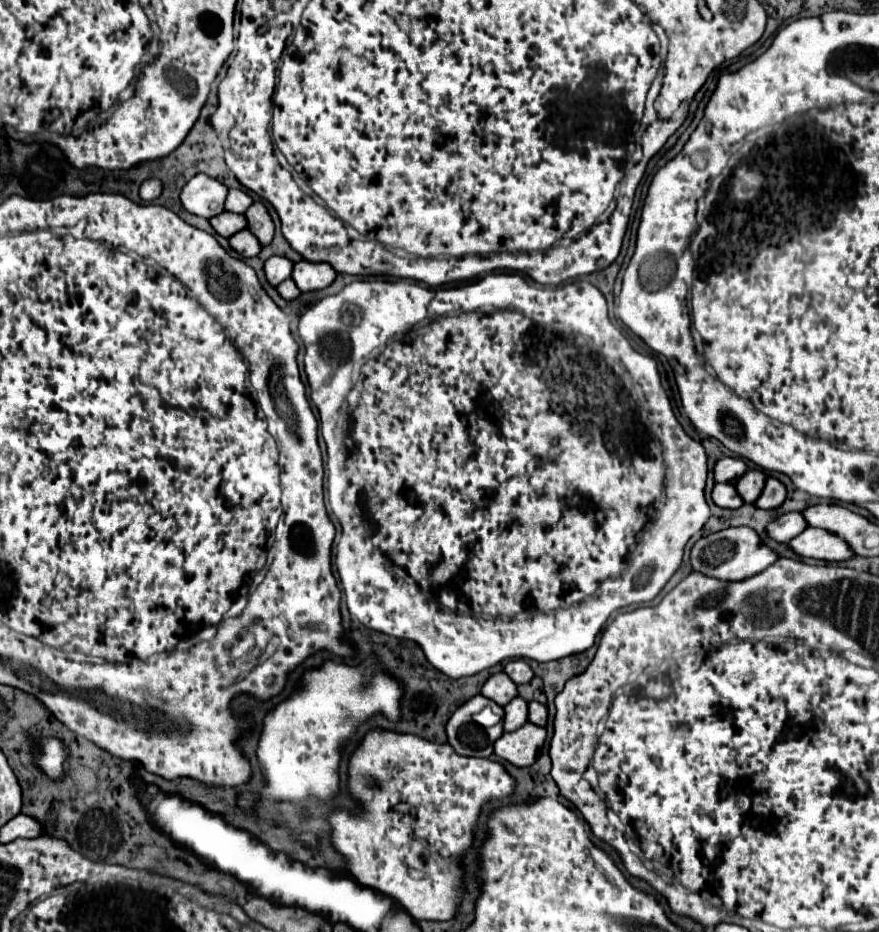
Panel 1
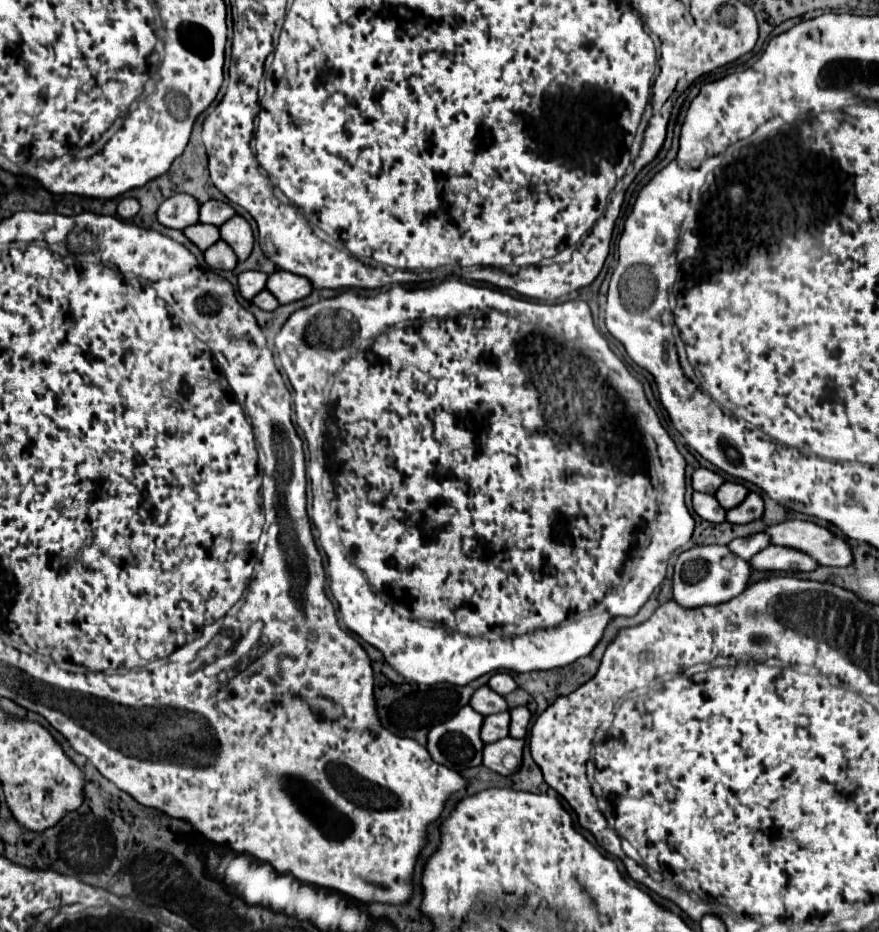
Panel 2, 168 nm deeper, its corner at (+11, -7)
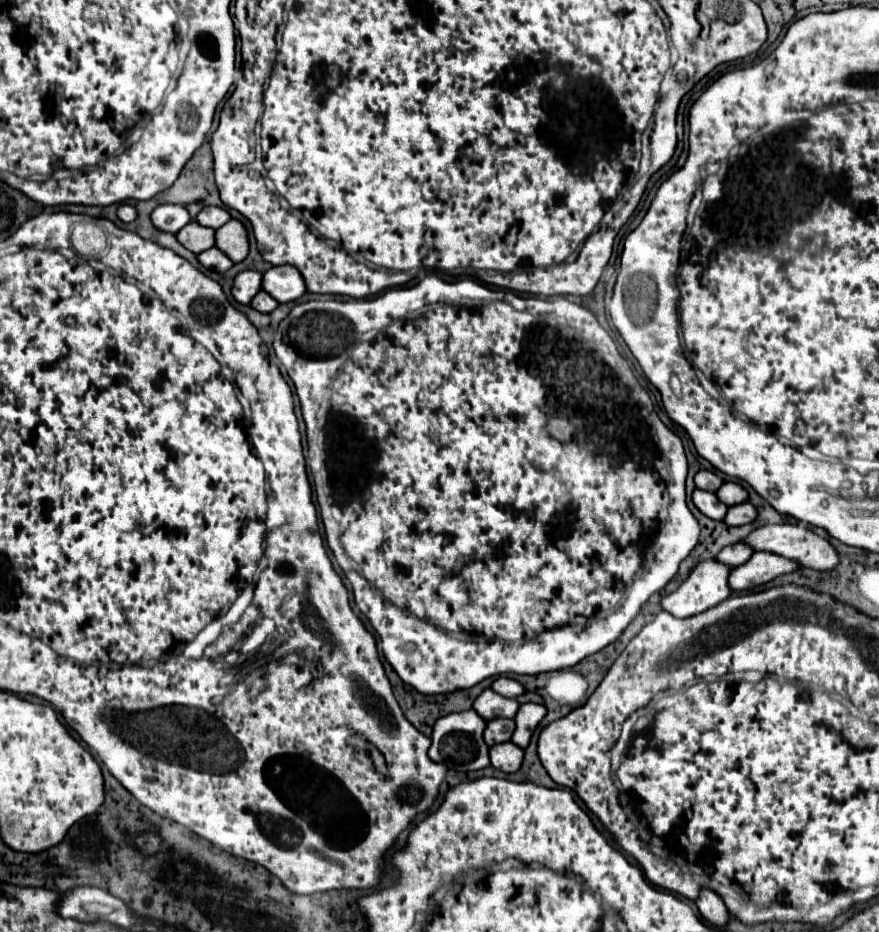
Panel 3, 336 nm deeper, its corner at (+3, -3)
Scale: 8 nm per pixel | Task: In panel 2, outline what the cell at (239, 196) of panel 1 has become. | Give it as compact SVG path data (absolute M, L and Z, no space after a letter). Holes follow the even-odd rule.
M209 200L209 202L201 204L201 208L199 208L199 222L201 222L201 224L221 226L221 224L227 222L231 216L235 216L235 210L233 210L229 204L225 204L225 202Z

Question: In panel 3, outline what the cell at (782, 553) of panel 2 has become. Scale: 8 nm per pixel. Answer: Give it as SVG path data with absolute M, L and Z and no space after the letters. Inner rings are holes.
M755 552L749 562L737 566L731 572L729 582L731 582L733 590L749 590L749 588L765 584L781 574L789 574L797 568L799 568L799 564L785 556L777 556L771 552Z

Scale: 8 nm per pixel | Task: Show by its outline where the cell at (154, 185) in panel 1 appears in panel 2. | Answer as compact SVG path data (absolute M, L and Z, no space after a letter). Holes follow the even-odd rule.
M123 198L123 200L117 204L117 216L123 218L123 220L133 218L137 212L139 212L139 202L137 202L135 198Z

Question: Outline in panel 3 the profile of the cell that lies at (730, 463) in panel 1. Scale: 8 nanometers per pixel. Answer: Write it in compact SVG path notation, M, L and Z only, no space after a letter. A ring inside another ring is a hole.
M699 470L699 472L695 474L695 486L697 486L699 490L717 492L717 488L721 488L721 484L723 484L721 476L717 476L717 474L711 472L711 470Z

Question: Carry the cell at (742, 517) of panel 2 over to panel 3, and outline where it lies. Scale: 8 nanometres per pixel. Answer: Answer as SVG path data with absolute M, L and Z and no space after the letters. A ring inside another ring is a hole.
M743 502L737 506L731 506L727 516L725 516L725 524L729 526L743 526L749 524L757 518L757 508L751 502Z

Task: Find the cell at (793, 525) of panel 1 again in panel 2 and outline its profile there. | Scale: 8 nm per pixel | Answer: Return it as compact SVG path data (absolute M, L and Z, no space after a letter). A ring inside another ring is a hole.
M759 532L759 534L753 534L753 536L747 536L747 538L737 538L733 542L727 544L727 548L735 554L735 556L741 556L743 560L751 560L757 552L761 552L763 548L769 546L769 536L765 532Z

